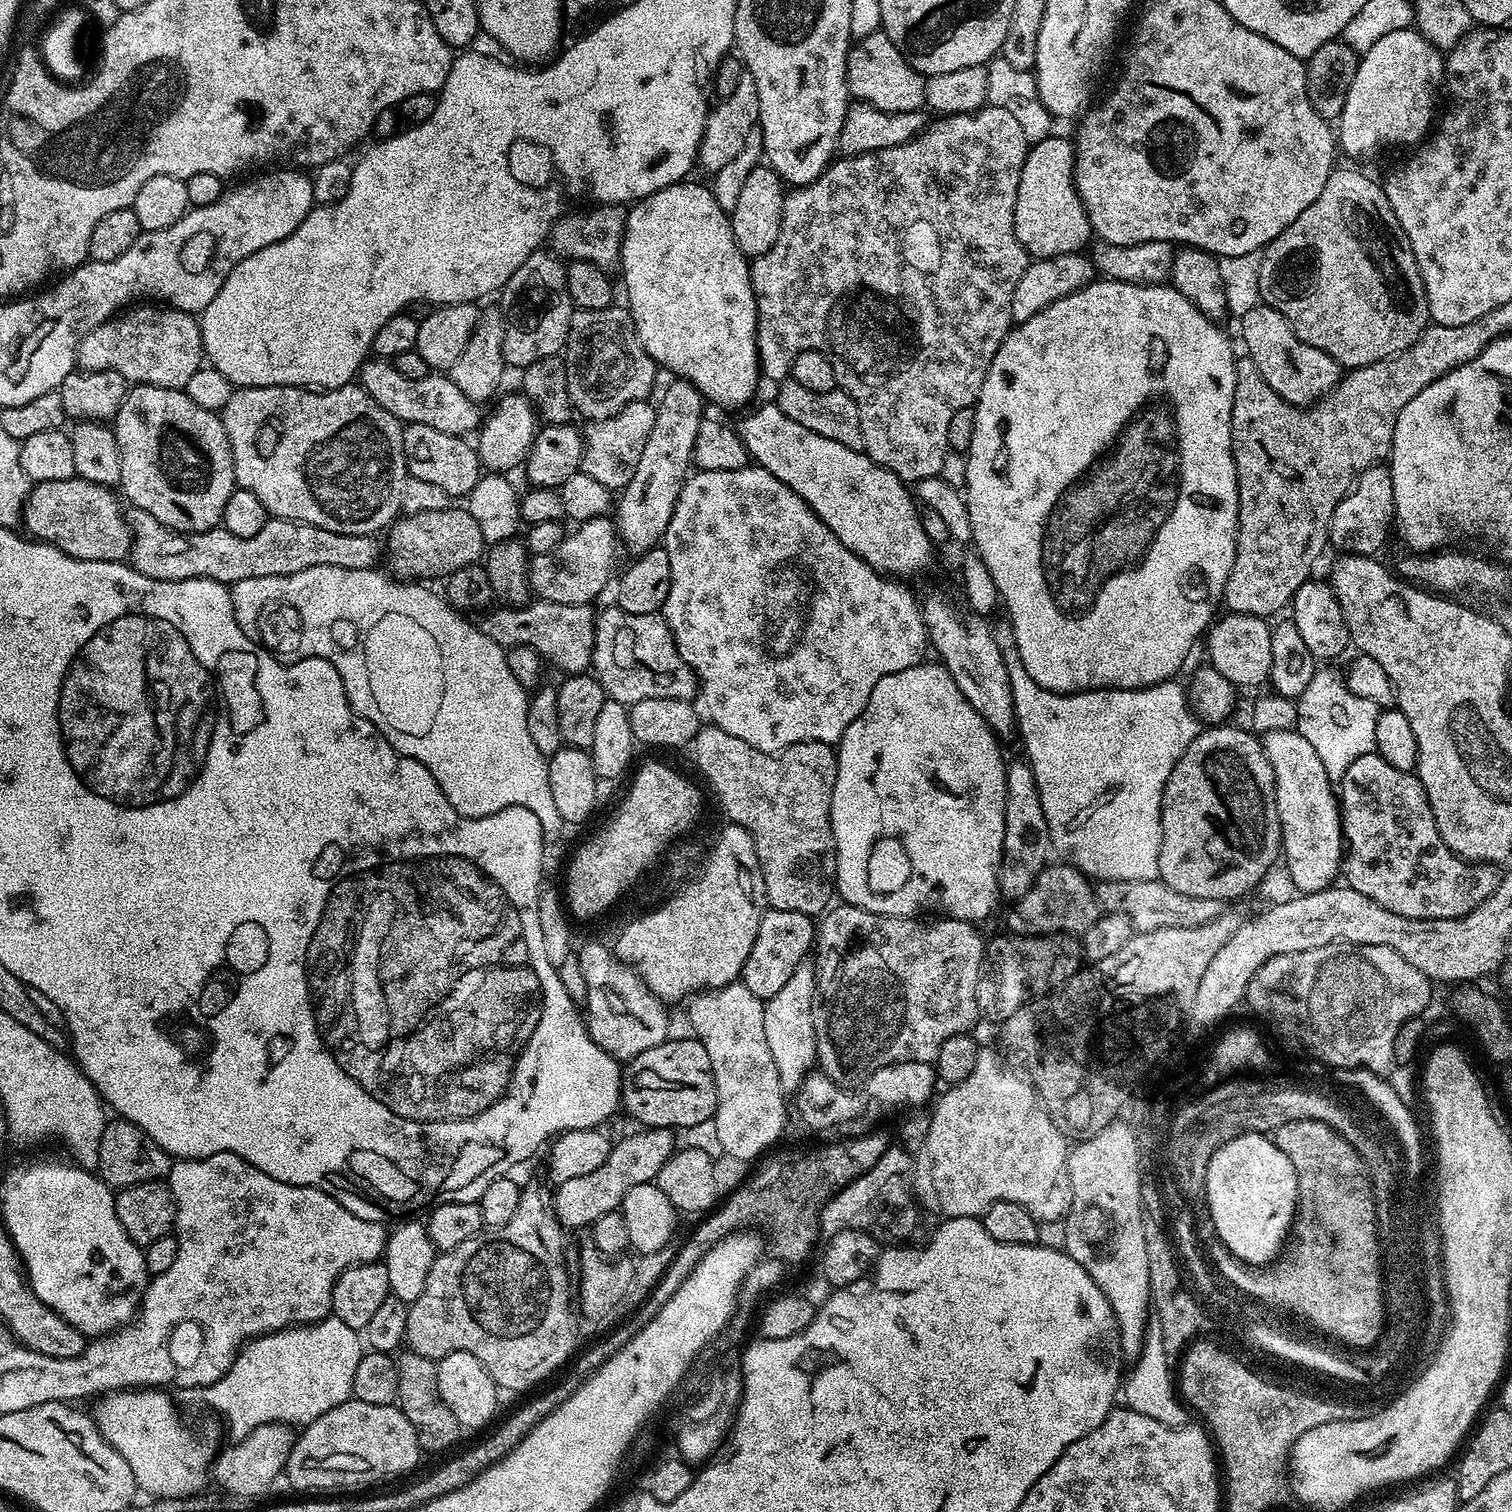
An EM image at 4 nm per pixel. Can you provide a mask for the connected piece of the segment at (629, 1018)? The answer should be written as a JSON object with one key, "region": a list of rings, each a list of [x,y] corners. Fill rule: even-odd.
{"region":[[[604,944],[579,945],[578,955],[586,982],[588,1033],[599,1048],[609,1052],[613,1060],[627,1062],[669,1039],[667,1007],[648,989],[633,965],[625,964]]]}

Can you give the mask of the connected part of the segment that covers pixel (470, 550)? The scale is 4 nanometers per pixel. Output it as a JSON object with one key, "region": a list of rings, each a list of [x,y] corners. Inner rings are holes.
{"region":[[[449,506],[442,510],[426,510],[422,514],[413,516],[401,515],[387,529],[388,548],[386,544],[386,556],[388,552],[388,564],[391,575],[404,582],[420,582],[423,576],[440,576],[447,578],[454,570],[462,570],[462,566],[470,566],[477,563],[485,555],[486,545],[482,538],[482,530],[478,527],[478,522],[474,522],[474,514],[470,514],[467,507]]]}

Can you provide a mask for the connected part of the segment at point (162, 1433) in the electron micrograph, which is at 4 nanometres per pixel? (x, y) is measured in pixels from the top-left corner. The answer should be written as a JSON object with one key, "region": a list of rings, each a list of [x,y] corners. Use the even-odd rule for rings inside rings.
{"region":[[[121,1390],[105,1395],[94,1411],[96,1428],[104,1441],[126,1458],[141,1493],[149,1492],[149,1497],[162,1499],[195,1496],[210,1484],[214,1452],[180,1421],[171,1398],[164,1392],[167,1391]]]}

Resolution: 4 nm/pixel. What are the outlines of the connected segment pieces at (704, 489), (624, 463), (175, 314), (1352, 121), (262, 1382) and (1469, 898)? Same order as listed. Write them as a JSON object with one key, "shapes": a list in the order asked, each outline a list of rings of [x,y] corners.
{"shapes":[[[[747,466],[736,470],[693,471],[678,494],[674,514],[664,531],[662,547],[670,554],[670,594],[666,594],[662,615],[672,631],[678,654],[696,671],[698,696],[701,701],[704,699],[703,711],[706,716],[708,711],[712,719],[709,721],[715,727],[726,730],[726,734],[734,734],[734,738],[742,738],[742,742],[750,742],[754,750],[775,754],[802,742],[839,745],[850,722],[854,722],[854,718],[862,714],[866,702],[870,702],[874,686],[878,686],[886,674],[898,674],[898,670],[921,663],[925,659],[924,651],[929,651],[924,614],[911,590],[903,588],[899,579],[876,571],[861,556],[846,550],[846,546],[842,546],[842,542],[838,542],[833,532],[815,516],[810,505],[765,468]]],[[[647,399],[632,401],[618,410],[612,417],[591,421],[583,429],[584,453],[580,463],[580,471],[590,474],[594,482],[602,482],[609,490],[623,490],[634,478],[634,470],[638,470],[638,458],[642,458],[642,450],[646,450],[646,438],[650,438],[650,430],[654,430],[656,404]]],[[[140,306],[129,307],[123,314],[94,326],[94,330],[90,330],[90,334],[86,334],[76,348],[77,365],[86,372],[102,370],[120,372],[122,378],[132,386],[149,384],[163,388],[184,389],[186,382],[190,382],[190,377],[198,371],[205,359],[199,319],[191,312],[179,312],[171,306],[136,307]]],[[[1414,28],[1383,35],[1357,63],[1354,81],[1338,121],[1341,151],[1362,158],[1384,148],[1419,145],[1433,125],[1436,96],[1445,76],[1443,53]]],[[[329,1314],[317,1324],[283,1328],[280,1332],[257,1336],[256,1339],[247,1341],[228,1373],[208,1388],[199,1389],[198,1396],[206,1407],[213,1408],[218,1415],[224,1416],[228,1432],[233,1436],[231,1439],[236,1442],[263,1424],[307,1426],[313,1424],[322,1414],[334,1410],[334,1406],[345,1404],[352,1396],[354,1370],[358,1370],[361,1355],[361,1333],[346,1326],[346,1322],[342,1322],[337,1316]]],[[[1375,752],[1354,758],[1338,782],[1340,819],[1346,851],[1342,876],[1347,887],[1366,894],[1378,906],[1411,920],[1454,920],[1473,912],[1500,885],[1501,873],[1491,864],[1469,862],[1456,856],[1444,845],[1436,829],[1434,814],[1426,798],[1420,777],[1412,772],[1394,770]]]]}

